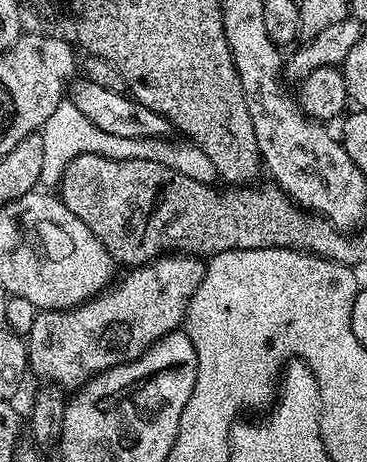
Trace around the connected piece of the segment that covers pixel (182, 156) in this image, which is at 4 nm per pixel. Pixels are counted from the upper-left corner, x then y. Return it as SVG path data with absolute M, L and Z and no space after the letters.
M68 99L62 100L61 105L55 107L55 111L51 111L51 119L47 119L47 123L41 126L39 132L43 139L43 171L40 184L45 187L60 186L61 176L67 163L71 163L71 159L75 159L80 153L94 153L103 155L107 159L151 159L155 163L163 163L167 167L171 167L175 172L187 175L199 183L213 185L218 180L215 163L211 163L211 159L207 159L207 155L198 145L192 143L176 145L173 139L164 137L123 139L110 133L104 133L99 131L99 127L95 127L95 123L91 123L91 119L87 119L87 115L83 115L83 111L79 111L79 107L75 107L73 102Z

